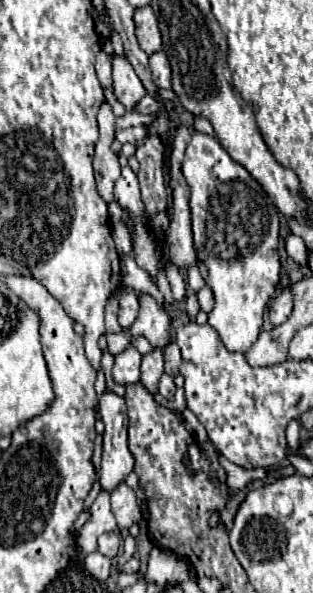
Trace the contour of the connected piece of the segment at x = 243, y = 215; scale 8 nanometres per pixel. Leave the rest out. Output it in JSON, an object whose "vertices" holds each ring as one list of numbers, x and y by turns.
{"vertices":[[192,132,192,142,186,150,186,162,182,166,186,182,190,186,190,210,192,210,192,230,194,248,198,260,208,268,208,286,214,292,214,310,208,314,208,324,220,334,224,346,230,352,246,352,262,330,262,318,268,300,274,294,274,286,280,276,280,256,278,256,278,230,280,218,260,184,250,176,250,172,234,162,228,152,218,144,214,136]]}

